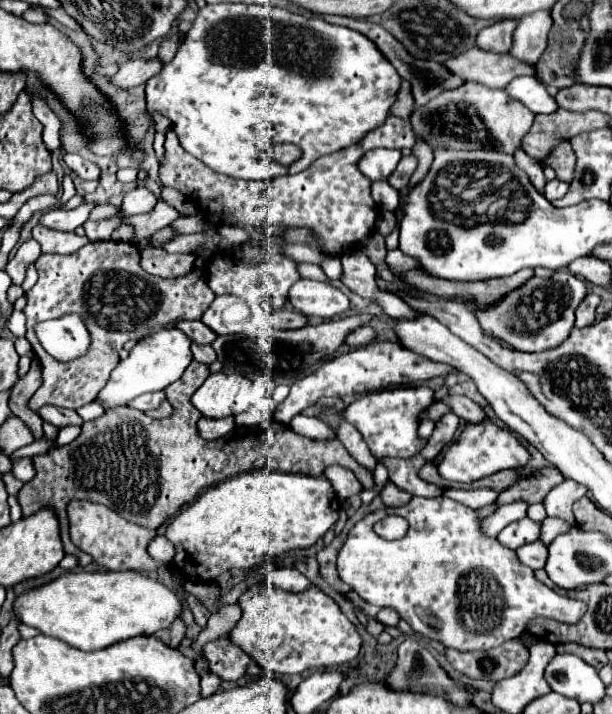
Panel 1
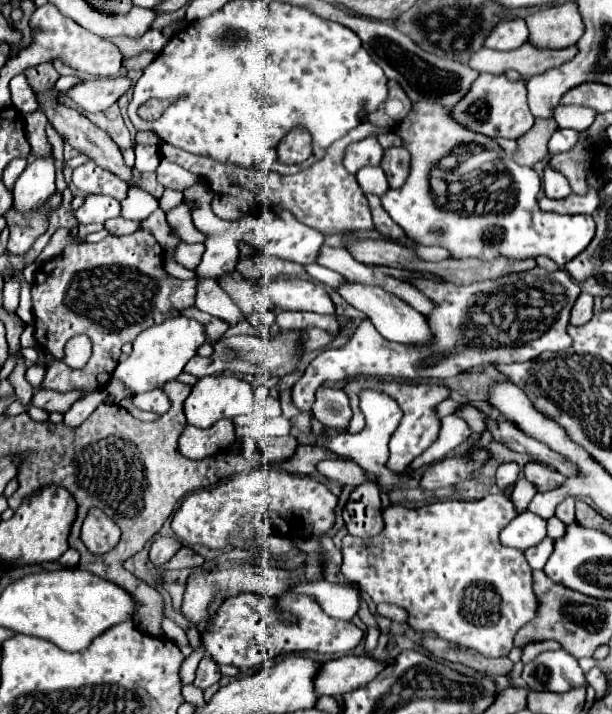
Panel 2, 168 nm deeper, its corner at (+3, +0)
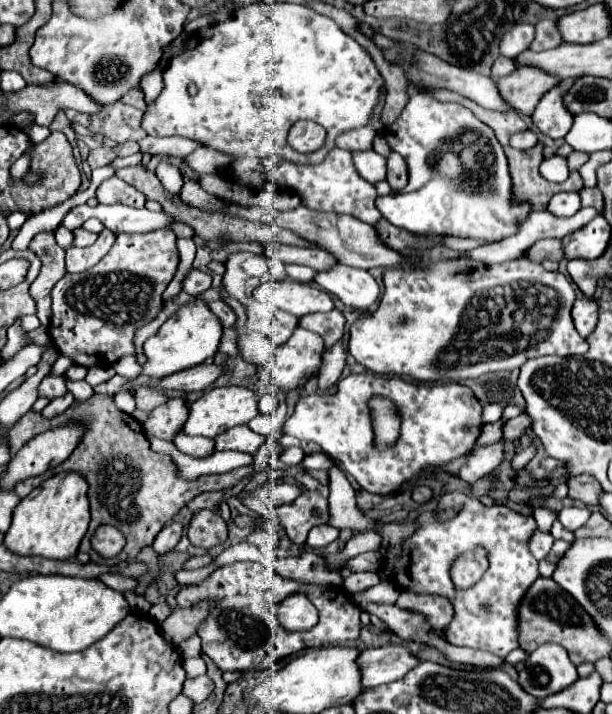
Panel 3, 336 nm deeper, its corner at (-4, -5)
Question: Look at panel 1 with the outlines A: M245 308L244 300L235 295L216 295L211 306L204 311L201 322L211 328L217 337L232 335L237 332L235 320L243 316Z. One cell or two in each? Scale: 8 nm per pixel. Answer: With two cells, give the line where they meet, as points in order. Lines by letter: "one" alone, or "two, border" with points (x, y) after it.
A: one

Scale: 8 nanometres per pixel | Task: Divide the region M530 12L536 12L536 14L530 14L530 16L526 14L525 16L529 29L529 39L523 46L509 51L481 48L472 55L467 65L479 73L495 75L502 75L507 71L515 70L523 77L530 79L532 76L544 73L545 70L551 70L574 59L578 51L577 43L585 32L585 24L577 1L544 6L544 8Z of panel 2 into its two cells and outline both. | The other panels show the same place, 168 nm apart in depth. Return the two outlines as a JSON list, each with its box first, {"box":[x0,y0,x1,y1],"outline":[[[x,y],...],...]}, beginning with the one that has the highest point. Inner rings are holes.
[{"box":[526,1,585,49],"outline":[[[577,1],[544,6],[526,14],[529,29],[527,42],[540,49],[561,49],[577,45],[585,32],[585,24]]]},{"box":[467,42,577,79],"outline":[[[526,42],[516,50],[509,51],[481,48],[472,55],[467,65],[479,73],[495,75],[502,75],[507,71],[515,70],[523,77],[530,79],[532,76],[544,73],[545,70],[551,70],[571,61],[576,57],[577,51],[577,45],[555,50],[540,49],[530,42]]]}]

